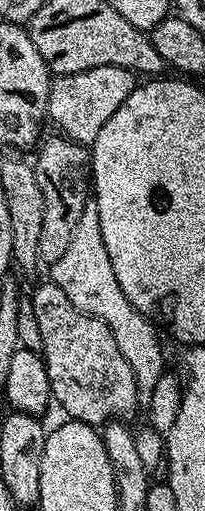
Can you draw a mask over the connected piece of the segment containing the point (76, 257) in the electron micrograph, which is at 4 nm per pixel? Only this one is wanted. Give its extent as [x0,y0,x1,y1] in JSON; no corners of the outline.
[51,207,167,394]

